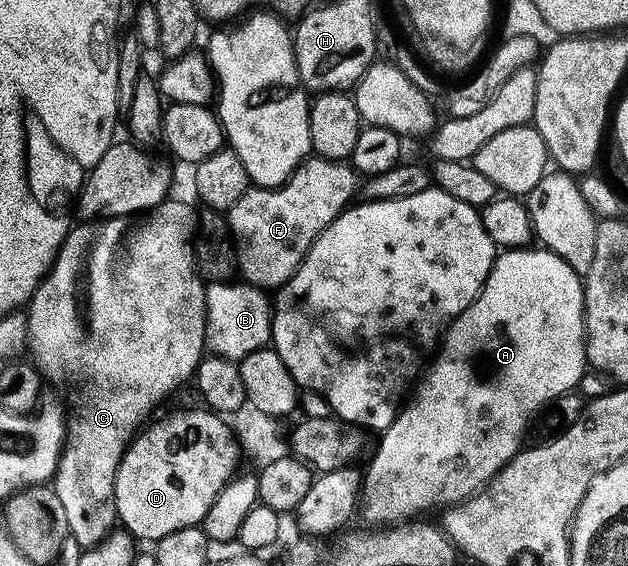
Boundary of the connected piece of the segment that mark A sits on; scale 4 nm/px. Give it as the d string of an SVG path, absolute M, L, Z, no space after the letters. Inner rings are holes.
M527 247L506 251L495 260L494 269L490 272L490 278L487 279L486 288L482 290L482 294L470 306L470 310L463 313L445 334L444 344L437 354L437 357L439 356L438 362L435 363L430 378L426 382L423 380L417 386L416 392L413 394L413 397L415 396L414 402L412 402L412 397L409 404L395 416L389 429L381 434L382 442L378 445L378 454L375 455L370 470L367 471L366 469L364 473L364 507L366 503L366 517L374 524L371 526L394 527L399 523L410 523L421 518L418 517L421 513L430 513L433 509L443 508L442 510L445 510L447 507L462 507L467 504L465 501L472 500L474 496L475 500L497 478L498 474L519 453L523 452L524 446L527 444L527 442L525 443L526 432L529 431L534 416L545 405L550 405L553 401L560 400L565 393L572 392L581 383L582 376L585 375L586 371L588 372L586 360L586 342L588 340L586 331L586 291L583 278L575 266L569 265L567 261L560 259L549 249L545 247L534 248Z

